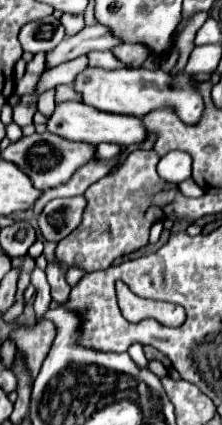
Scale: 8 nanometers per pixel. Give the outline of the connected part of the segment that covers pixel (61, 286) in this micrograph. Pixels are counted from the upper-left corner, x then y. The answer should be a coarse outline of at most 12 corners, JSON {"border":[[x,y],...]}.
{"border":[[60,263],[46,267],[52,299],[64,305],[72,287]]}

